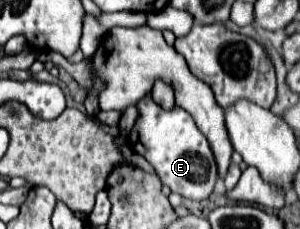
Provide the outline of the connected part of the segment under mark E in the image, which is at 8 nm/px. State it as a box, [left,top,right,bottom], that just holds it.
[128,95,218,199]

